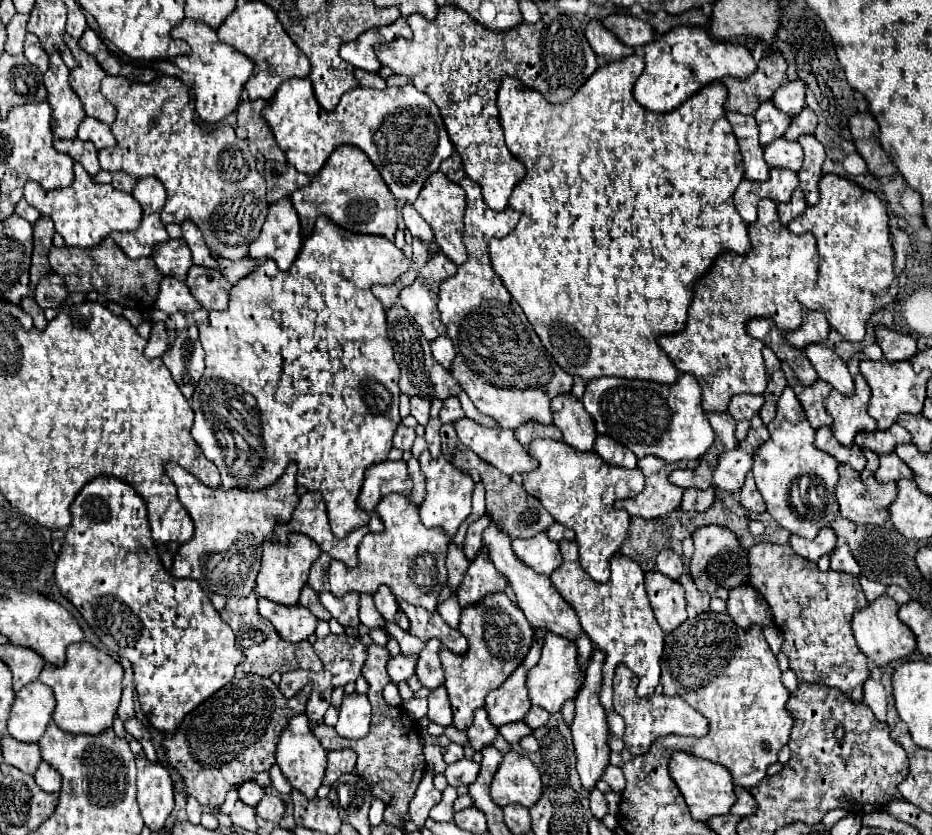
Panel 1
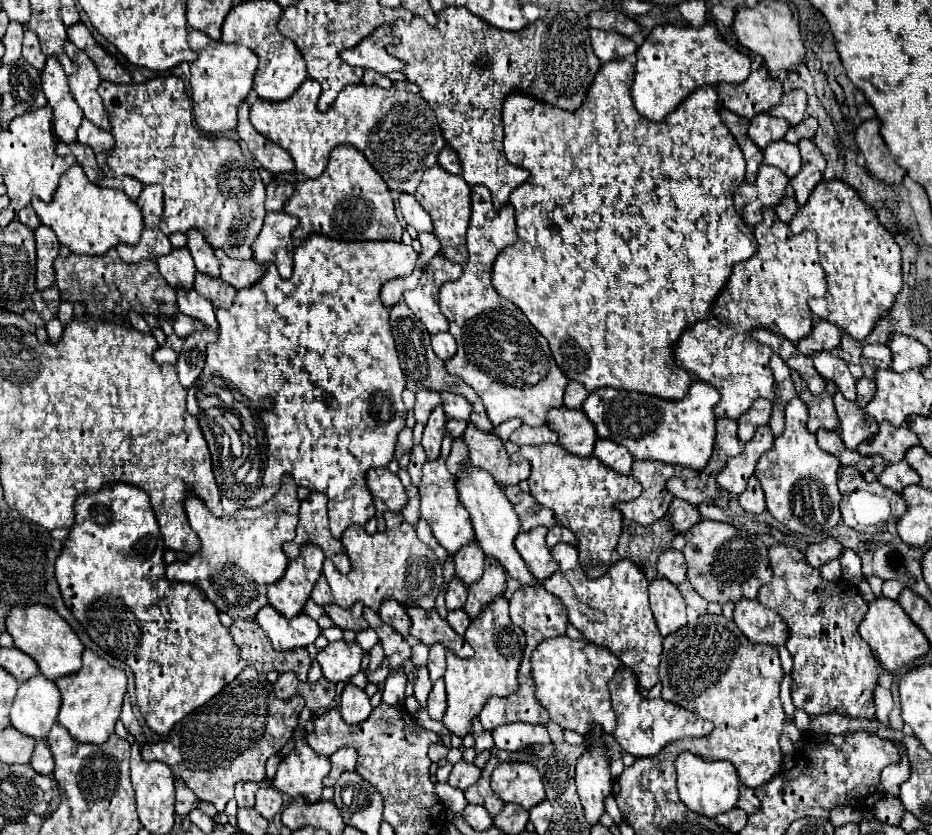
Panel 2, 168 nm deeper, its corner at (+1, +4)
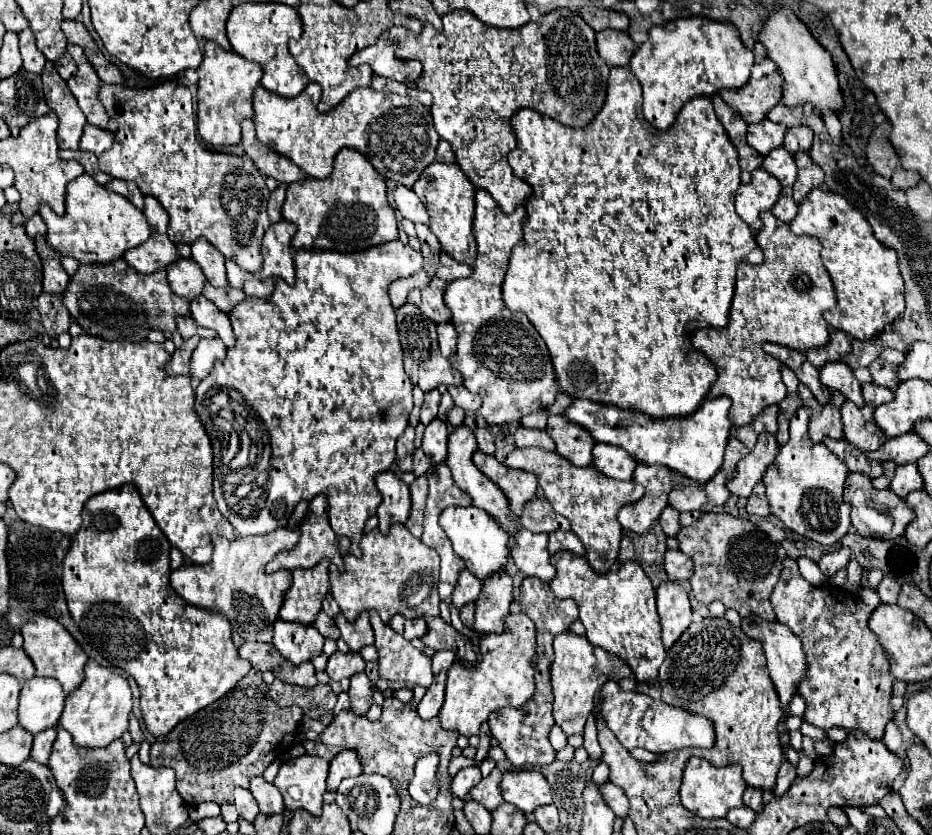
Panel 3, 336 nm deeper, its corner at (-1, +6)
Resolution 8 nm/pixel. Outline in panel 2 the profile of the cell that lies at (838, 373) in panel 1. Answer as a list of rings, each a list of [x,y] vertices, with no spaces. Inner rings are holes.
[[[816,352],[812,354],[812,360],[814,368],[826,382],[834,382],[848,400],[856,400],[856,380],[852,378],[848,364],[840,356],[832,352]]]

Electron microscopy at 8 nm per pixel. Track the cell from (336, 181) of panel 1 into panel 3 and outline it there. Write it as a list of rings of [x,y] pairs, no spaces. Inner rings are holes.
[[[354,148],[336,154],[334,170],[328,178],[304,178],[286,190],[282,218],[294,222],[298,232],[292,238],[294,248],[322,248],[336,252],[358,252],[398,238],[398,220],[388,204],[386,180]]]

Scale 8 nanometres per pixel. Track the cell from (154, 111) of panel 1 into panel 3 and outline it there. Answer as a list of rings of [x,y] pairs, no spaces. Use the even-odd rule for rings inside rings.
[[[160,82],[152,88],[104,84],[100,100],[118,122],[114,146],[98,158],[100,170],[112,178],[132,180],[142,194],[158,198],[170,216],[168,238],[174,244],[192,244],[202,236],[246,272],[258,272],[260,242],[270,226],[266,214],[270,190],[252,160],[214,152],[202,142],[190,90],[178,82]]]

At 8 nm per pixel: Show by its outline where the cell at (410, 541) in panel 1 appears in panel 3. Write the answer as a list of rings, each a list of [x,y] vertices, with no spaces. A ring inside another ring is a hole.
[[[394,524],[386,536],[378,530],[366,532],[362,536],[360,558],[350,554],[350,540],[340,538],[340,554],[344,560],[344,572],[330,564],[330,592],[350,622],[356,620],[362,610],[376,610],[386,624],[394,614],[404,614],[408,618],[440,614],[440,596],[436,590],[440,558],[436,550],[414,538],[404,524]]]

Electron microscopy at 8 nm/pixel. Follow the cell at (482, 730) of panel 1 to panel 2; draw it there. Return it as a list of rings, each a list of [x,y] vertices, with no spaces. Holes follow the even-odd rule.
[[[474,718],[474,738],[476,738],[476,752],[482,752],[482,750],[490,750],[494,746],[494,740],[492,740],[492,734],[488,730],[482,728],[480,720]]]

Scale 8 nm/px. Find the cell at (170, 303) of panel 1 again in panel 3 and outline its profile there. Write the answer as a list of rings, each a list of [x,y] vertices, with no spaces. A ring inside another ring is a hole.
[[[204,296],[194,298],[190,302],[190,314],[200,326],[216,330],[216,334],[222,338],[222,342],[226,346],[232,346],[236,342],[228,316],[224,312],[216,310],[216,306],[212,302],[208,302],[208,298],[204,298]]]

